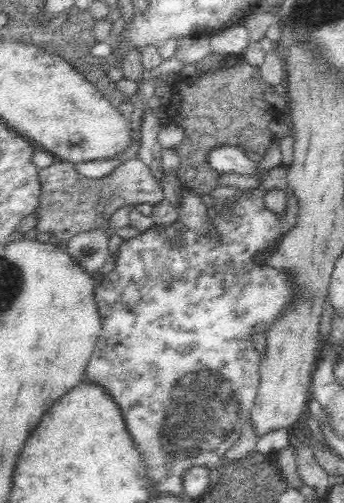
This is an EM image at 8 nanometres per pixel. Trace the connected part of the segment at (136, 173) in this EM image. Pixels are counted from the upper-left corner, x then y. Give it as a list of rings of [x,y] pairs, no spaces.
[[[138,157],[118,164],[110,174],[102,178],[83,177],[75,169],[75,165],[58,160],[38,169],[36,177],[40,182],[39,204],[34,213],[36,232],[50,233],[51,242],[60,244],[66,244],[75,234],[89,230],[101,230],[112,242],[117,241],[119,236],[132,238],[136,236],[136,227],[112,227],[112,215],[126,204],[154,205],[164,199],[159,180],[153,175],[150,167]]]

